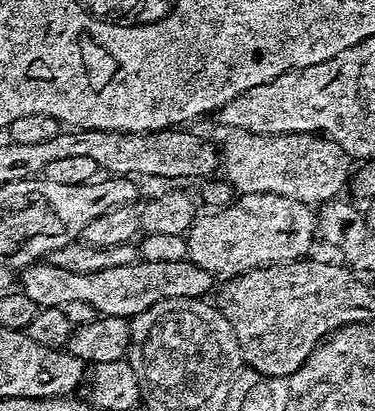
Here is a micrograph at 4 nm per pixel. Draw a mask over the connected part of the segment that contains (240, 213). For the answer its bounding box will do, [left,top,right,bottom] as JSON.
[185,190,316,276]

